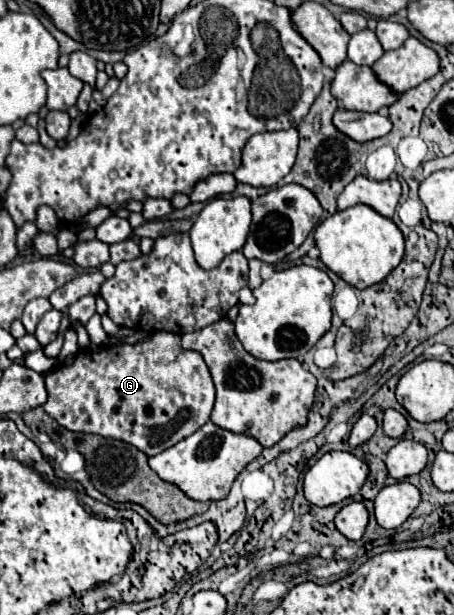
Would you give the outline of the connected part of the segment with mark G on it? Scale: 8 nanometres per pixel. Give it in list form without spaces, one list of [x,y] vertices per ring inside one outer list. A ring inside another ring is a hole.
[[[153,332],[147,340],[135,344],[117,344],[101,350],[79,352],[71,364],[59,366],[45,376],[45,386],[49,398],[43,408],[63,428],[123,440],[147,456],[155,456],[197,432],[209,420],[215,398],[215,386],[201,354],[195,350],[183,350],[181,338],[169,332]]]

